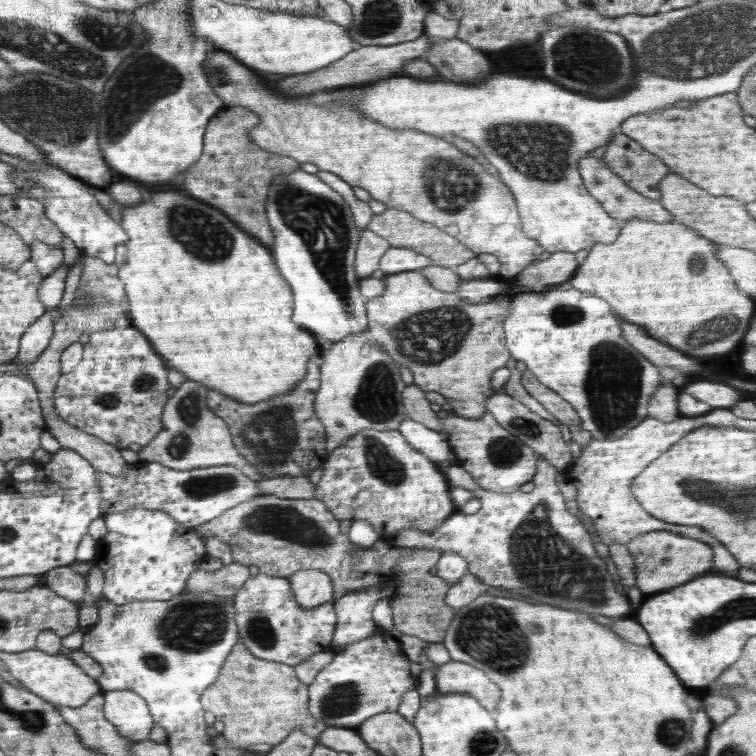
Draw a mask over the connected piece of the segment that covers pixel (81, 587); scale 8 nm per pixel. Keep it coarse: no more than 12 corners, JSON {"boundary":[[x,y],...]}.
{"boundary":[[72,567],[47,570],[38,584],[85,603],[86,579]]}

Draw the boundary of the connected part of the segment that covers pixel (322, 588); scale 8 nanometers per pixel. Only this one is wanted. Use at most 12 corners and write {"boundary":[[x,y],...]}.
{"boundary":[[299,570],[288,580],[300,607],[334,600],[323,570]]}

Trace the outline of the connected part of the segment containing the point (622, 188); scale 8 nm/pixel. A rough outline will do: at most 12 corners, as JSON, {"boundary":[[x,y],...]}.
{"boundary":[[586,156],[578,170],[586,191],[612,218],[675,221],[630,189],[602,159]]}

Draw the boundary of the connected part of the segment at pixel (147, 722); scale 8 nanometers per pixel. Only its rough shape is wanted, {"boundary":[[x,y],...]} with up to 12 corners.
{"boundary":[[130,690],[106,691],[103,712],[120,737],[149,740],[155,722]]}

